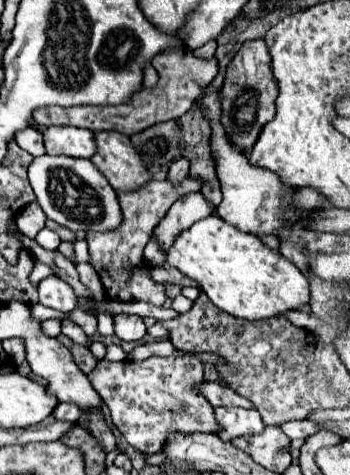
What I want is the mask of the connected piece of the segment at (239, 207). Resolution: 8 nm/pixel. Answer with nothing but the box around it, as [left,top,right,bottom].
[206,94,328,234]

